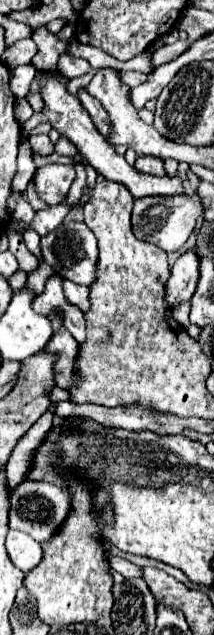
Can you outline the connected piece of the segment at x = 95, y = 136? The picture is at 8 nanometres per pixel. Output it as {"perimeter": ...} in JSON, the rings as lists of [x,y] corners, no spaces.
{"perimeter":[[[38,68],[40,74],[44,74],[44,78],[40,78],[40,96],[44,100],[44,106],[42,106],[42,112],[40,114],[34,114],[28,122],[24,122],[22,130],[24,132],[30,132],[32,128],[36,128],[38,124],[42,122],[48,122],[60,136],[68,138],[76,148],[78,152],[82,154],[82,158],[98,172],[102,174],[106,180],[112,180],[112,182],[118,182],[118,184],[124,184],[130,194],[134,198],[144,198],[144,196],[178,196],[178,194],[184,194],[184,186],[182,186],[182,180],[176,178],[176,176],[150,176],[150,174],[142,174],[138,172],[134,166],[126,164],[124,156],[120,156],[112,144],[108,144],[108,140],[96,130],[96,126],[92,124],[88,112],[82,108],[80,100],[76,96],[72,96],[68,90],[66,90],[66,82],[56,78],[56,76],[48,76],[52,70],[46,70],[46,68]]]}

